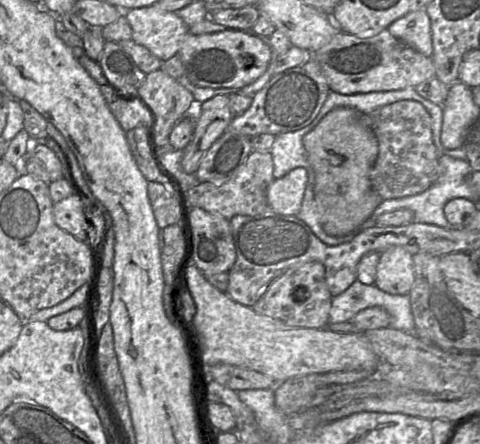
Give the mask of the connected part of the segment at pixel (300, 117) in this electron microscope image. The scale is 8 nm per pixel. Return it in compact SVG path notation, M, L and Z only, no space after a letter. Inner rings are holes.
M308 55L301 65L273 75L265 86L253 95L249 109L233 118L227 131L252 138L260 134L276 136L301 129L317 116L330 92L321 67Z

